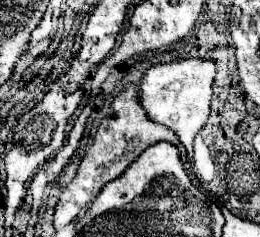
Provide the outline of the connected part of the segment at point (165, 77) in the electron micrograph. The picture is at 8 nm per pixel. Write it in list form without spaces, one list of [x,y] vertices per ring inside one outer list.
[[[185,58],[169,64],[155,64],[151,66],[141,84],[141,104],[147,112],[147,116],[159,124],[165,124],[173,128],[181,140],[183,146],[187,146],[187,154],[193,154],[193,138],[195,134],[205,126],[209,118],[209,106],[213,96],[213,78],[215,78],[217,66],[213,60],[201,60],[201,58]]]

